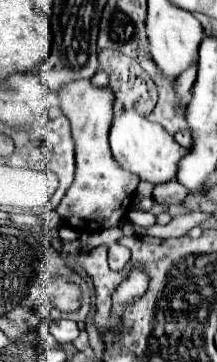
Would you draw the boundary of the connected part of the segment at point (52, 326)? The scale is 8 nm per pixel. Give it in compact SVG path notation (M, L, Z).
M57 319L57 321L49 321L49 331L53 333L53 337L59 343L71 343L79 337L79 327L75 321L67 321L67 319Z

